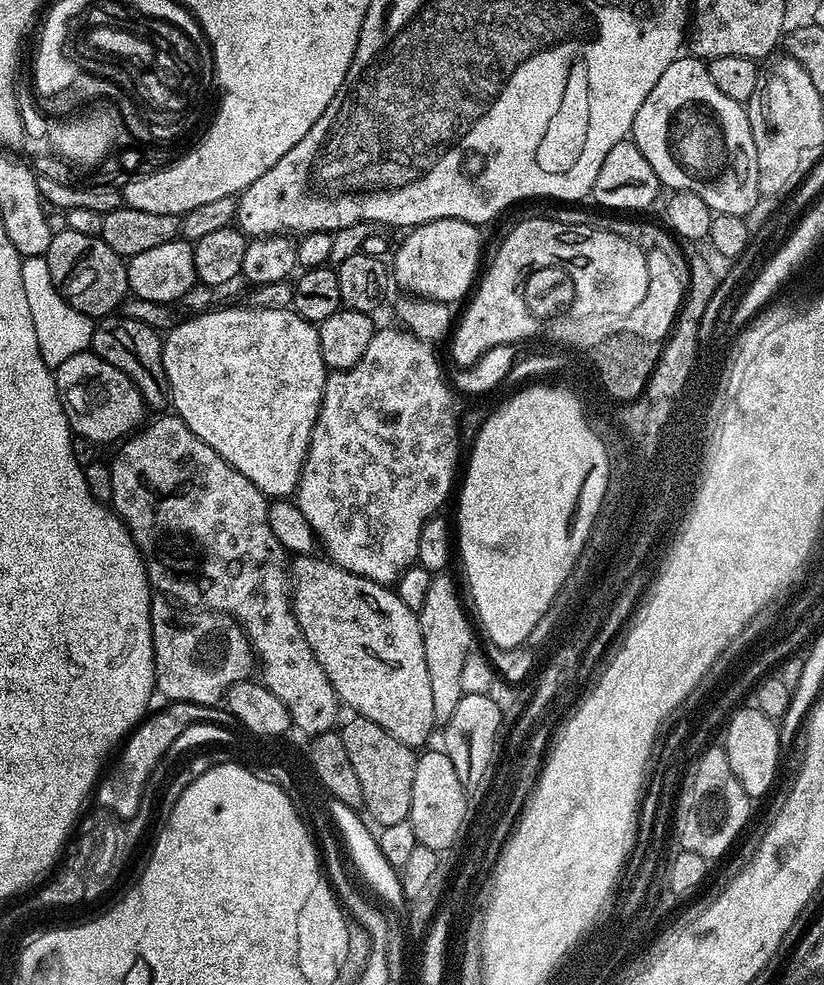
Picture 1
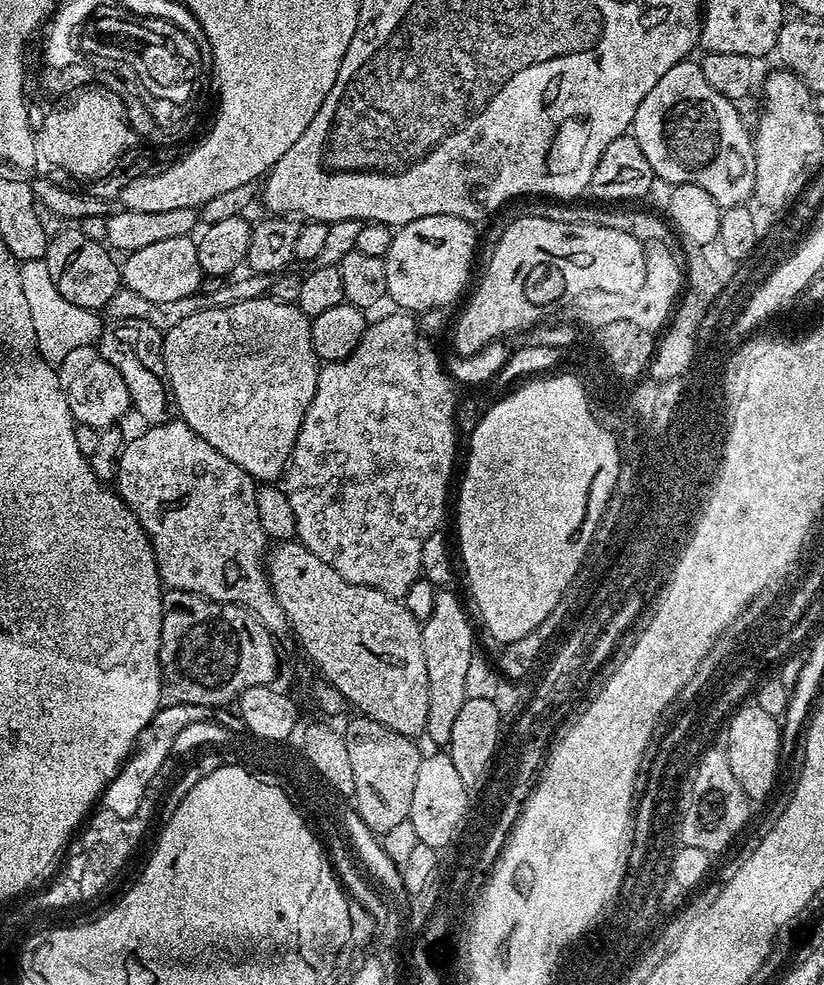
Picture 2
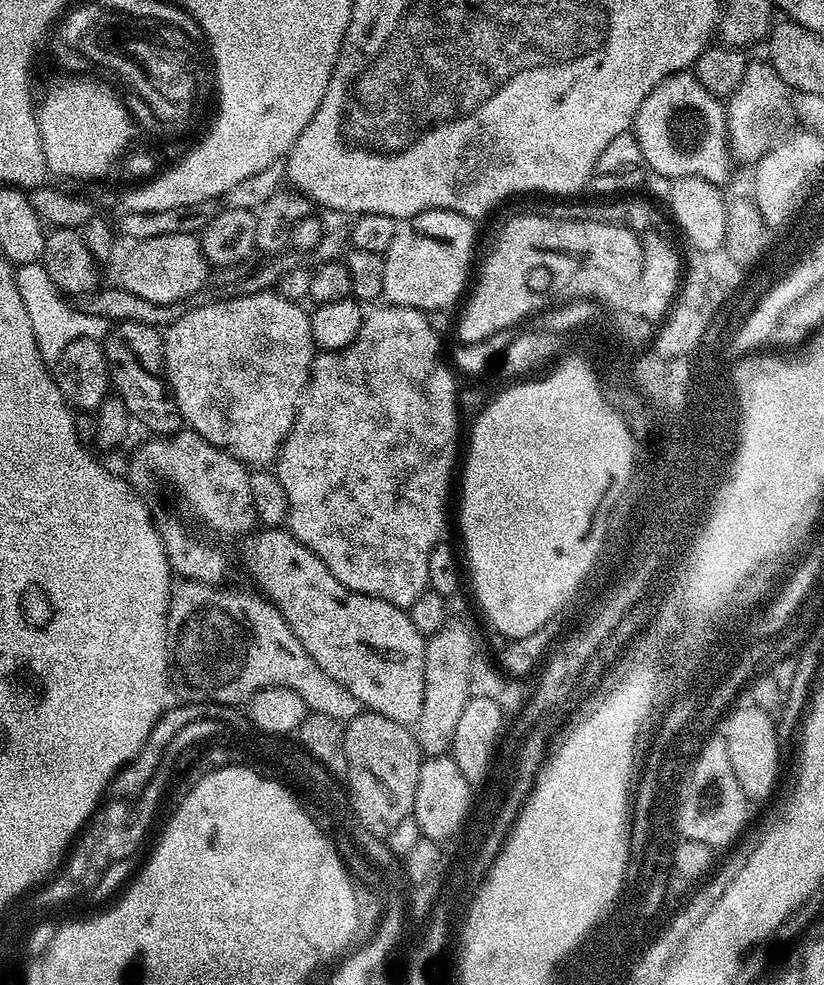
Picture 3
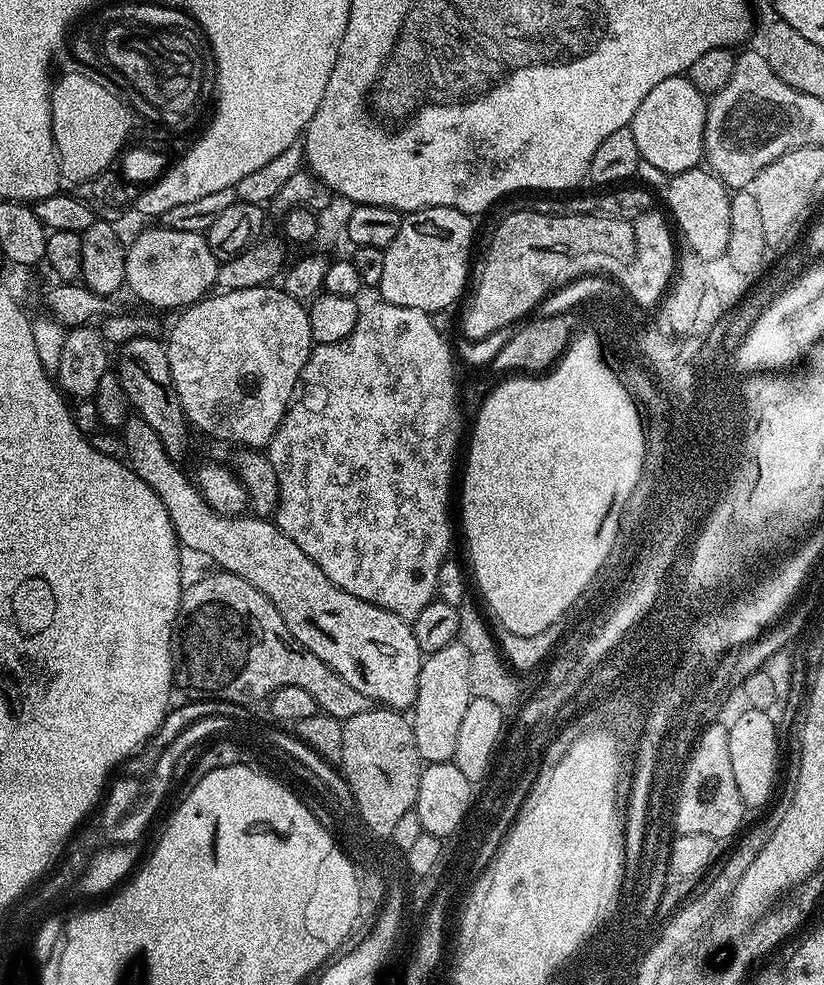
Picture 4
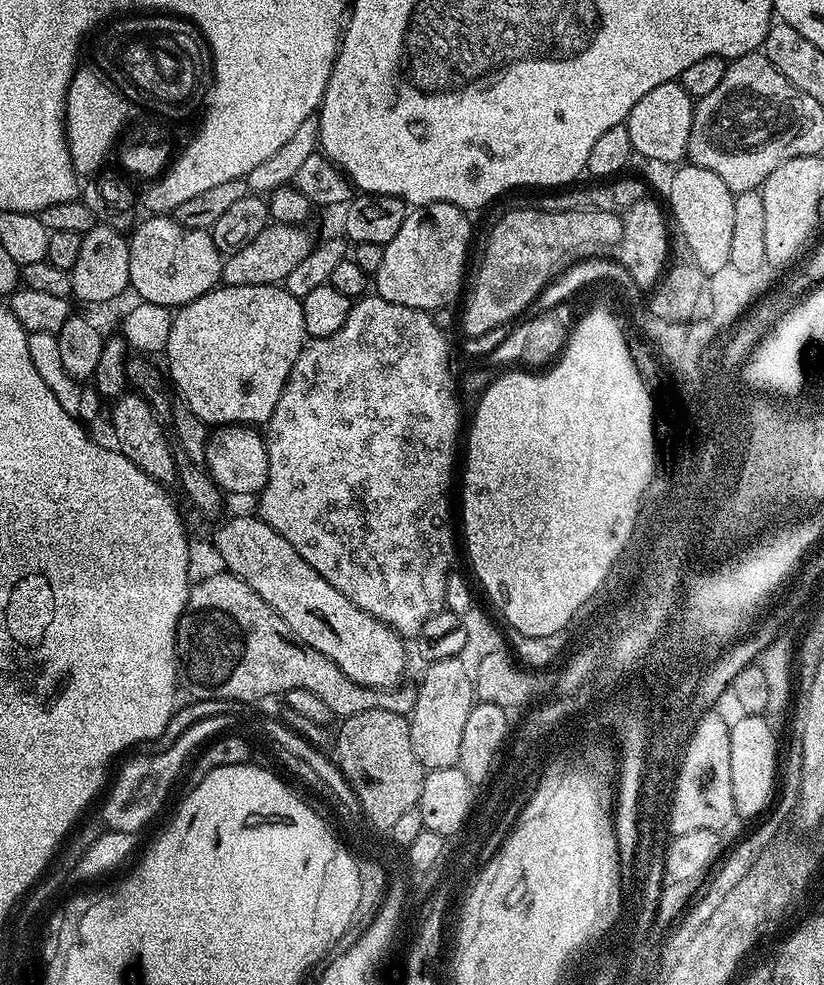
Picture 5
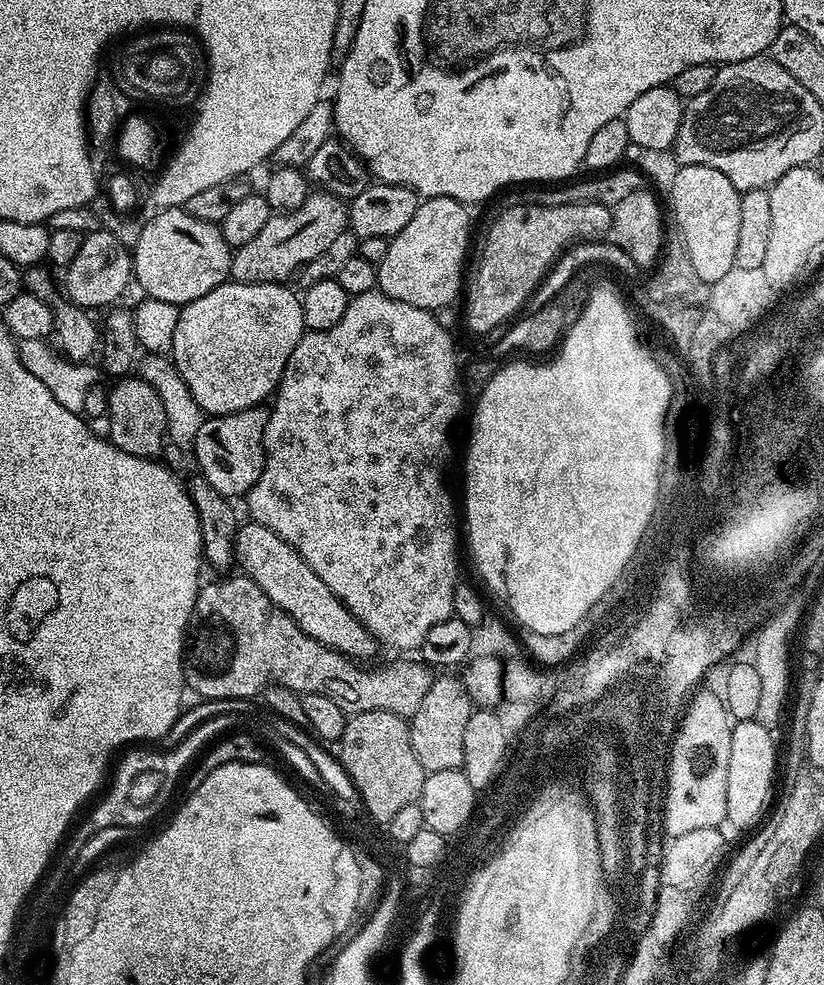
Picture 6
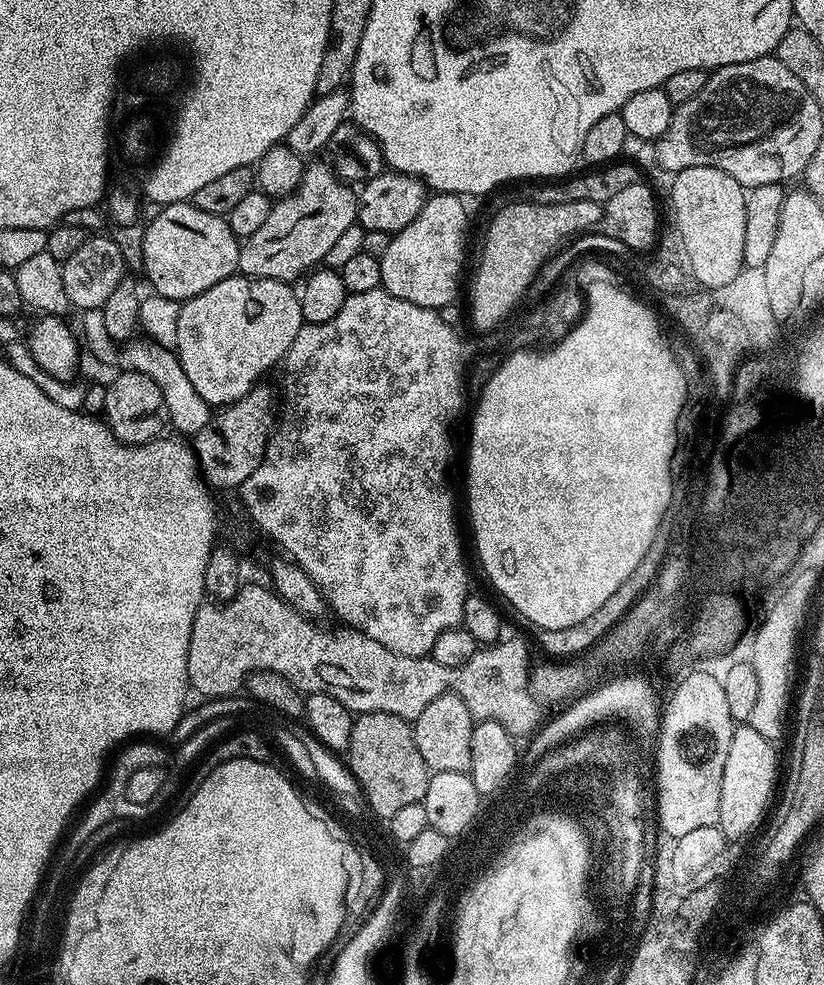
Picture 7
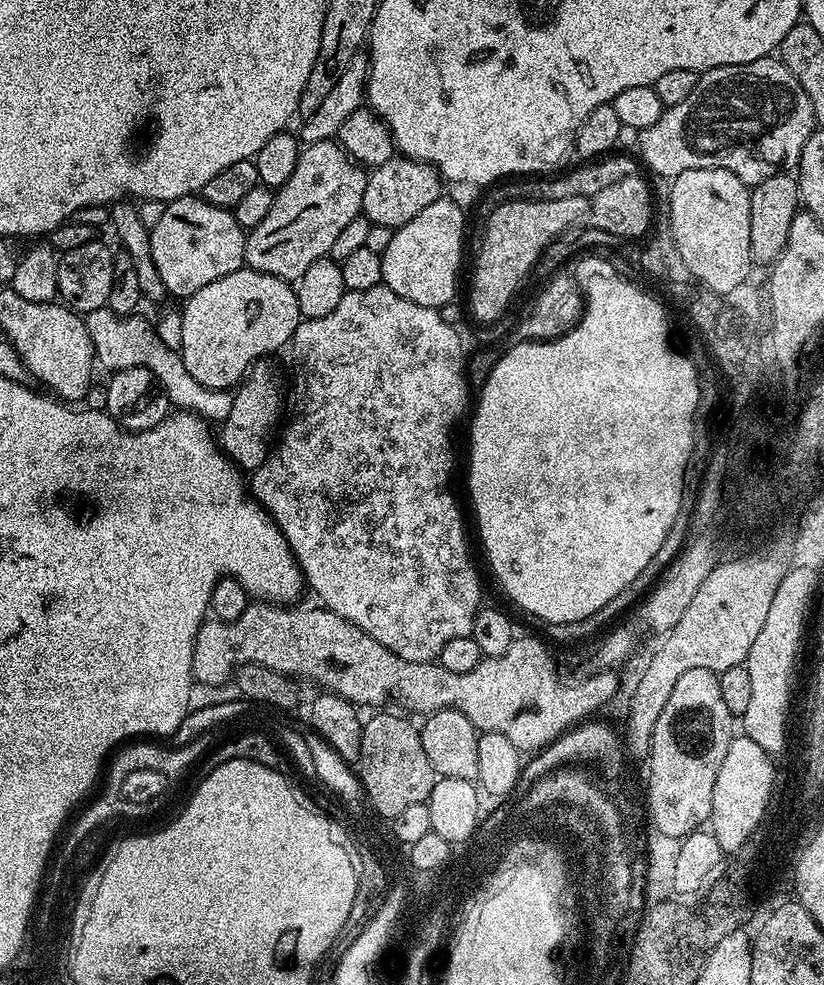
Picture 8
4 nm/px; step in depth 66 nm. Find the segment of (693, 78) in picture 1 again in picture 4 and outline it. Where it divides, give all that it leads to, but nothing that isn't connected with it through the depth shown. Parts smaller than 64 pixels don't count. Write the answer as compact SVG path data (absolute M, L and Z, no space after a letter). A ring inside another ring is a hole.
M687 75L666 78L666 82L658 82L646 98L642 98L642 106L634 114L630 125L634 134L634 142L638 142L641 161L660 172L675 174L697 167L704 160L704 127L708 113L708 100L688 81Z

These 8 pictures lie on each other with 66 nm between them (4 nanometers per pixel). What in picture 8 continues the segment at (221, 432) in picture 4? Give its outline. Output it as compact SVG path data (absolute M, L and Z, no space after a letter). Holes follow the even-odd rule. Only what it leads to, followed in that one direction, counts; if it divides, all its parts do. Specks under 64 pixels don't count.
M247 266L210 282L210 286L202 286L202 290L187 297L183 304L184 308L180 312L182 344L179 354L182 362L186 362L186 370L190 370L190 375L207 388L235 389L257 360L271 357L271 352L278 351L283 344L285 347L291 341L302 319L296 289L289 281L269 273L255 272Z

